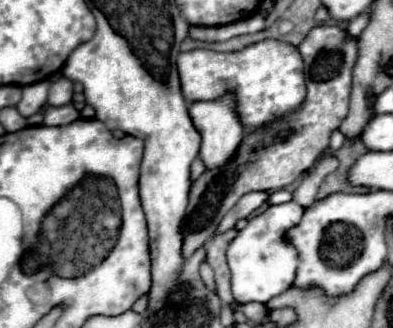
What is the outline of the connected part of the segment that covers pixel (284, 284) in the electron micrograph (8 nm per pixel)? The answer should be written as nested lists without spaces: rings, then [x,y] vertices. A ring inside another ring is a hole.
[[[296,201],[270,205],[264,213],[252,217],[248,225],[238,233],[238,237],[230,243],[226,255],[232,271],[232,293],[236,301],[268,303],[272,297],[292,287],[294,271],[298,265],[298,253],[284,239],[284,233],[290,227],[298,225],[302,215],[304,215],[304,207],[300,207]]]

